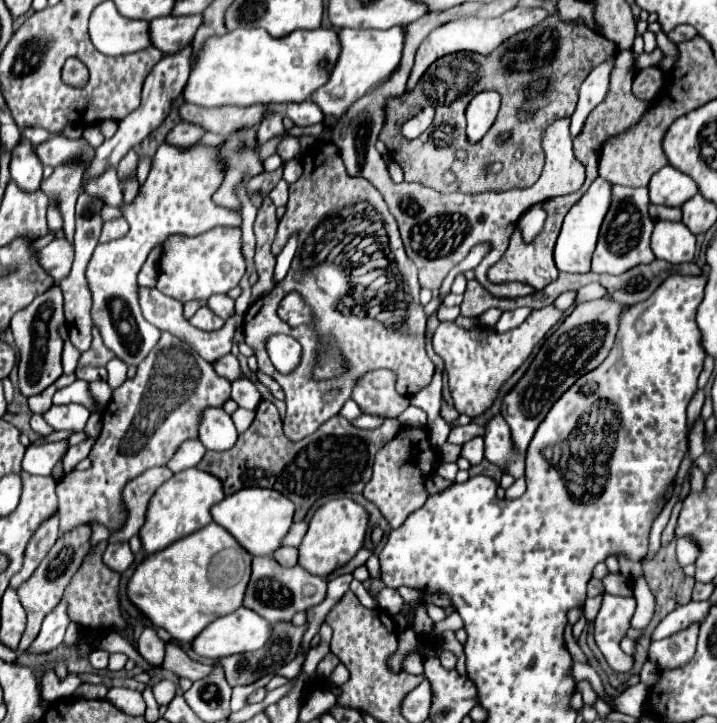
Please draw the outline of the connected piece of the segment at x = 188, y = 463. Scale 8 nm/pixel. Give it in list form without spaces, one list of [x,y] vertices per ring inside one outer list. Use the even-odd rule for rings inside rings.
[[[195,438],[195,440],[185,440],[179,450],[175,452],[175,456],[167,462],[167,466],[173,470],[173,472],[181,472],[185,468],[191,468],[191,466],[197,466],[203,456],[205,456],[205,446]]]

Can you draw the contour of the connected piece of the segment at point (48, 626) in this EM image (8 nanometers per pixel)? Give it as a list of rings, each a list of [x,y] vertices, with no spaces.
[[[61,600],[47,614],[37,640],[29,646],[27,652],[39,652],[41,654],[41,652],[49,652],[49,650],[57,648],[63,642],[63,636],[65,636],[65,630],[67,630],[69,624],[71,624],[71,618],[67,614],[67,602]]]

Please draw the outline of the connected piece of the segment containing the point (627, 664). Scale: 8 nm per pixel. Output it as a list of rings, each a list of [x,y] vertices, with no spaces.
[[[605,594],[595,620],[595,642],[615,672],[629,672],[633,666],[633,658],[619,648],[621,638],[629,630],[629,620],[633,612],[633,598]]]

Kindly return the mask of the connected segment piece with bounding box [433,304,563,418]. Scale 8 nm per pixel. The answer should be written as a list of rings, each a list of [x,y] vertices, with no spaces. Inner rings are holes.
[[[551,304],[551,306],[545,306],[545,308],[533,310],[523,324],[519,324],[517,328],[513,328],[509,332],[497,332],[497,330],[491,330],[491,328],[479,328],[483,324],[477,324],[477,328],[473,328],[473,330],[465,330],[465,328],[459,328],[455,322],[441,322],[437,326],[437,330],[435,330],[435,336],[433,336],[433,350],[435,350],[437,356],[441,356],[441,360],[445,364],[445,372],[449,376],[449,388],[451,388],[455,408],[461,414],[467,414],[469,418],[481,416],[487,408],[491,408],[491,404],[497,398],[499,388],[513,376],[515,370],[519,370],[519,366],[523,366],[523,362],[531,356],[533,348],[559,322],[561,316],[563,316],[563,310],[557,310]]]

